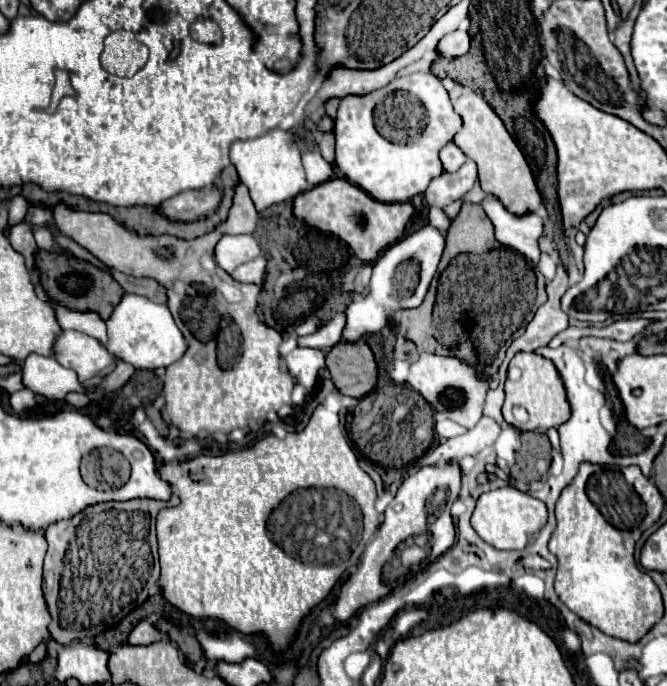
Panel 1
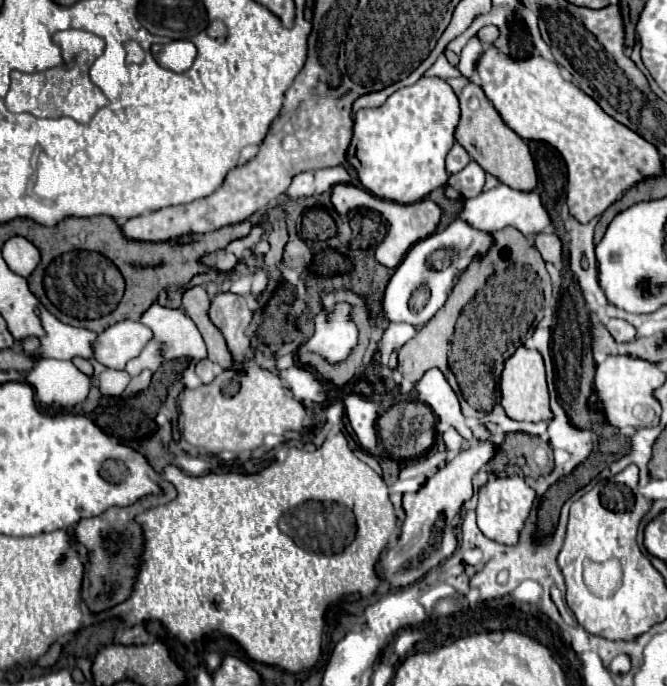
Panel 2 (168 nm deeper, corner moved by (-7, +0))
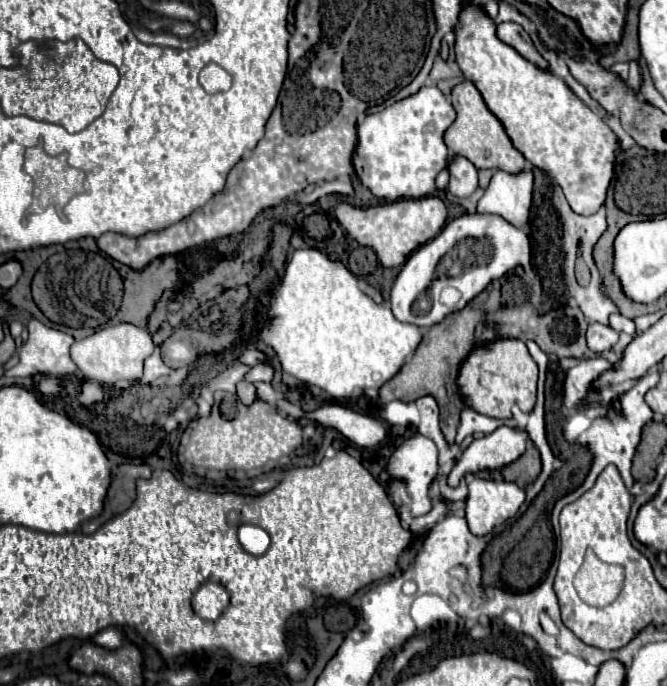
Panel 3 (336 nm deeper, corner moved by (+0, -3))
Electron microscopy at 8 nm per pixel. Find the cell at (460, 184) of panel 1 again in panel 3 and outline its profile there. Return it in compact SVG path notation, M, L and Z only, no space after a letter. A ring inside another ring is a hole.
M452 153L446 167L450 167L448 191L456 197L468 197L478 187L478 169L462 155Z

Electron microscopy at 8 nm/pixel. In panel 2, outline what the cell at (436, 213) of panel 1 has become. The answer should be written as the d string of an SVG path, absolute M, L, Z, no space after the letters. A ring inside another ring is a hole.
M497 184L495 188L491 188L487 192L481 192L475 198L465 200L457 218L465 220L471 228L485 230L485 232L499 230L499 224L507 224L507 226L517 228L529 242L533 242L533 238L537 234L541 234L545 228L551 226L549 212L545 210L537 192L519 192L519 190L513 190L505 184Z

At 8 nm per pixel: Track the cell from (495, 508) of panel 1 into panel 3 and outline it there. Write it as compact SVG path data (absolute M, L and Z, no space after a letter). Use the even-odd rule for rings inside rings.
M474 477L468 483L466 521L474 535L488 535L496 525L514 517L524 503L524 491L510 481Z

